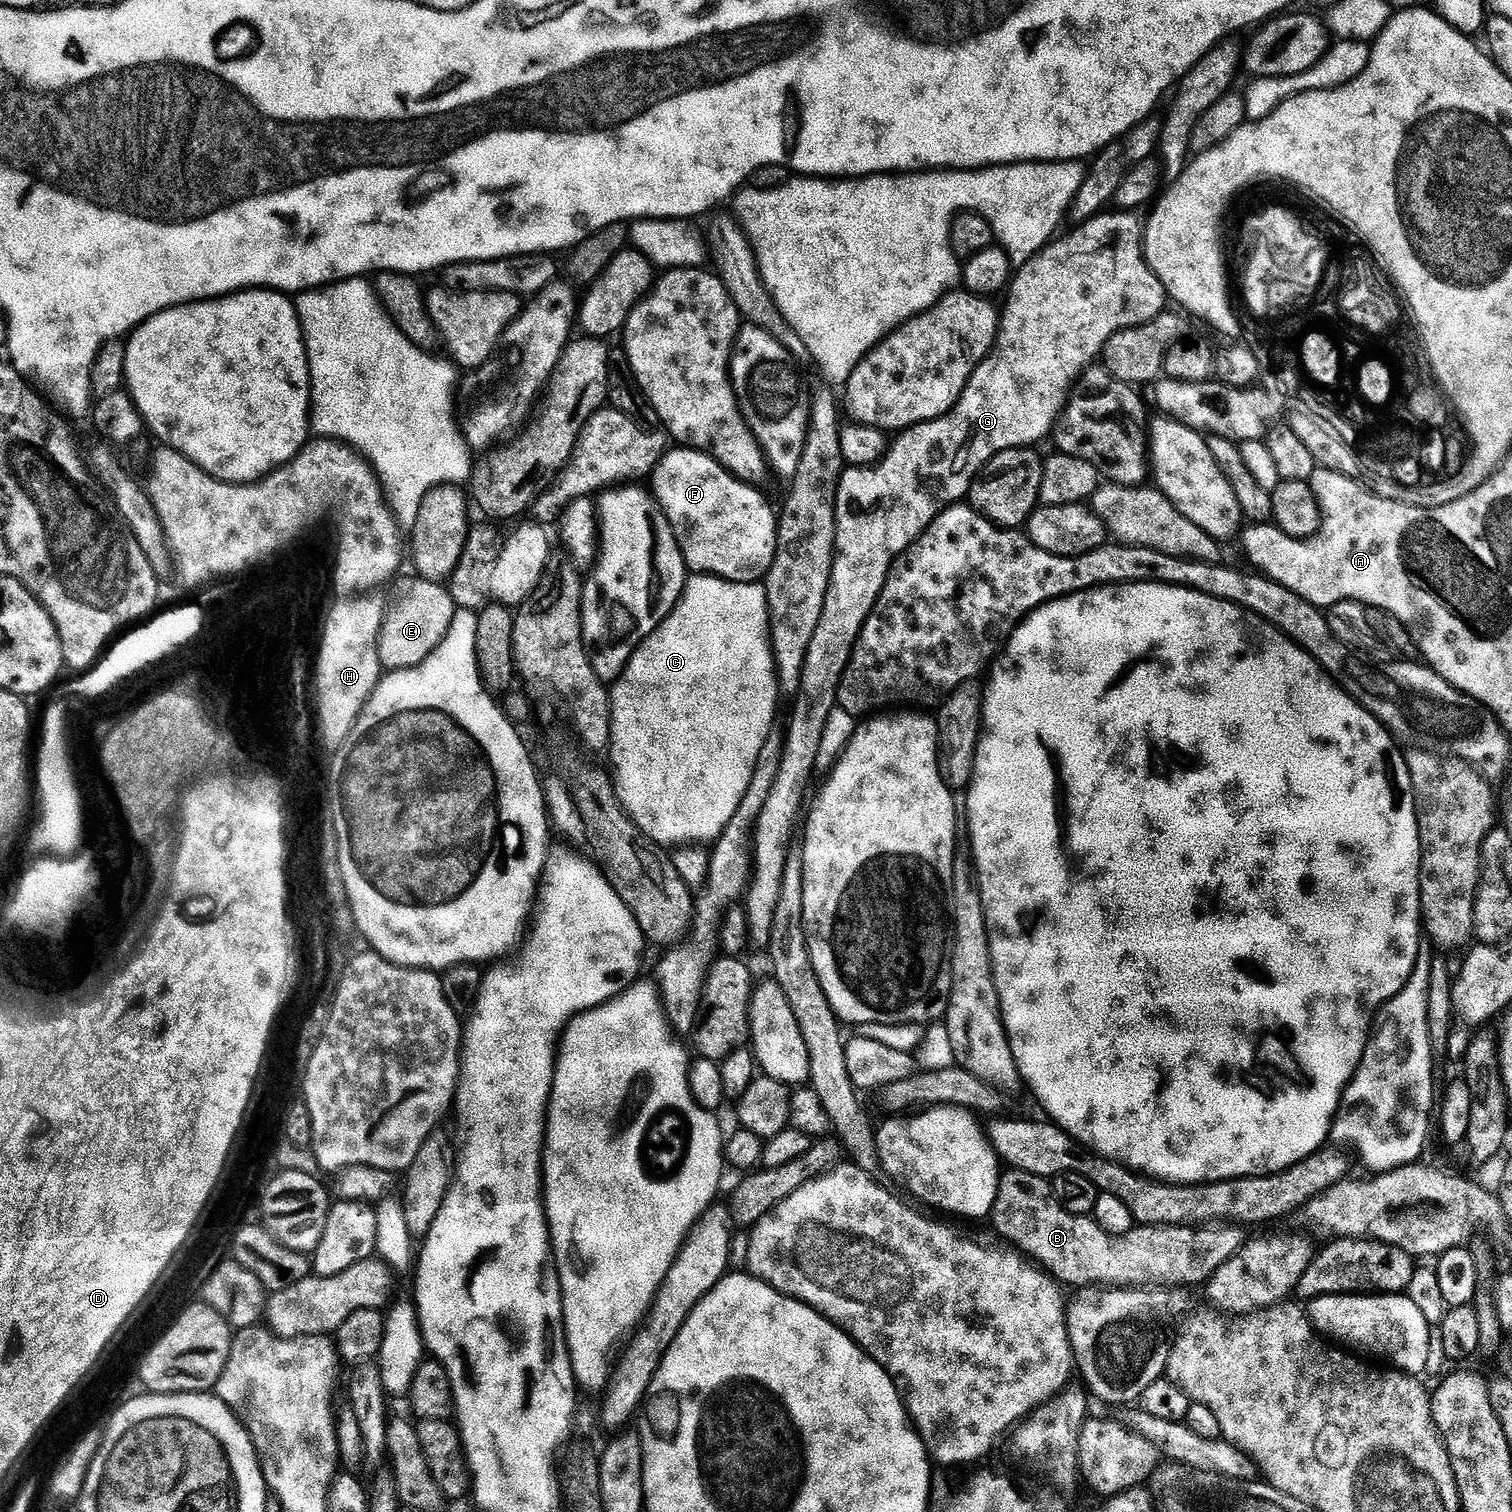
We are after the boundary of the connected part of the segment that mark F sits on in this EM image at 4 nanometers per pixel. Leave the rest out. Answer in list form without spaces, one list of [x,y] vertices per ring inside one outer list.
[[[676,446],[676,449],[673,447],[671,450],[665,452],[664,456],[658,461],[655,471],[650,476],[650,481],[652,481],[653,490],[656,491],[656,494],[654,494],[655,499],[665,504],[668,508],[668,514],[673,521],[677,522],[677,520],[680,520],[685,534],[688,535],[684,542],[682,541],[682,555],[687,560],[693,573],[721,576],[724,580],[733,580],[739,584],[755,584],[765,579],[765,576],[768,575],[771,569],[776,554],[778,516],[776,512],[775,514],[772,513],[772,508],[764,501],[763,494],[758,489],[751,488],[748,485],[749,481],[747,479],[741,478],[735,472],[729,471],[715,456],[701,450],[699,447]]]

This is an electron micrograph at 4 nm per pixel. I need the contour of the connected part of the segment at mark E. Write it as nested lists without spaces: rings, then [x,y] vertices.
[[[417,579],[408,593],[397,602],[392,613],[385,617],[379,633],[380,662],[385,669],[416,668],[446,638],[456,617],[457,606],[443,583]]]

